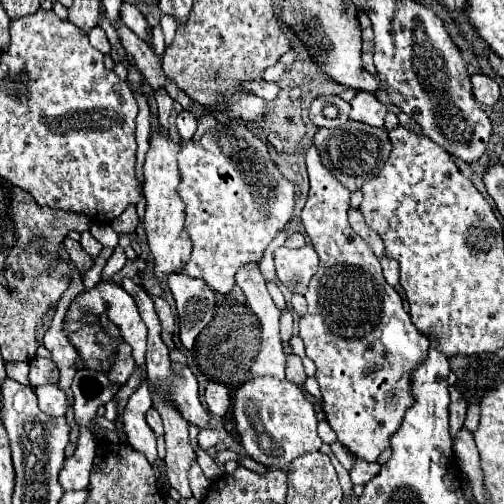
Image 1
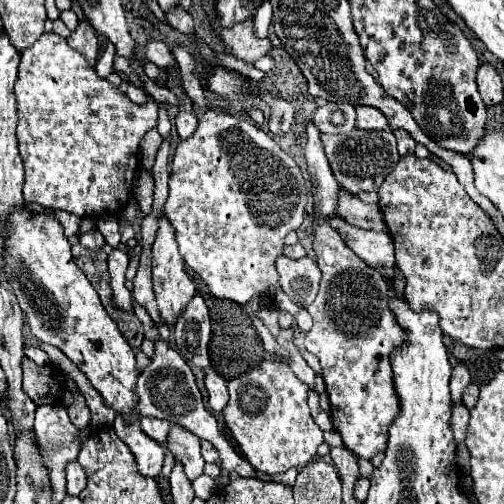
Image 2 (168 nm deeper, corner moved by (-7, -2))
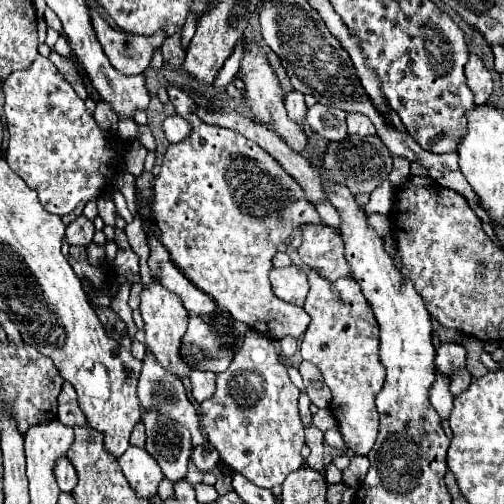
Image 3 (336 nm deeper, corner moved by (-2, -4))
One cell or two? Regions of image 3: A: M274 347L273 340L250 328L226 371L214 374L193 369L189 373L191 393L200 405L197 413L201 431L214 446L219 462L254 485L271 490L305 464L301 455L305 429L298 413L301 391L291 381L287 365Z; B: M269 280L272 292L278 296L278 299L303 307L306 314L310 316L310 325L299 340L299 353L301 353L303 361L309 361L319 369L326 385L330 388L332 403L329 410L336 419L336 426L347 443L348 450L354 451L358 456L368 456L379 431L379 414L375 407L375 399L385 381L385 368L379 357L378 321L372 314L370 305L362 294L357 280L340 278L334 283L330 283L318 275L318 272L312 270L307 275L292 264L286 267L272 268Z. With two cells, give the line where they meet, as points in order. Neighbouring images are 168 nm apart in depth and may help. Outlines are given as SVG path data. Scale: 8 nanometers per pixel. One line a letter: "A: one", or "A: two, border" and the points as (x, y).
A: two, border (217, 374), (215, 376), (214, 392), (208, 398), (198, 403)
B: two, border (307, 275), (309, 287), (303, 306)

